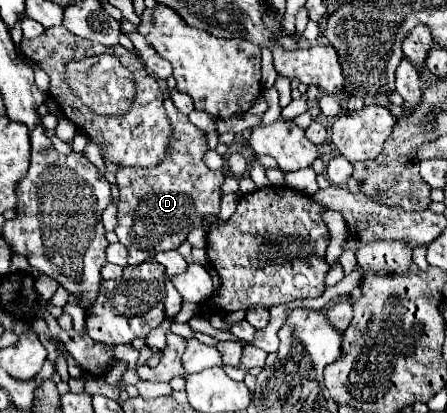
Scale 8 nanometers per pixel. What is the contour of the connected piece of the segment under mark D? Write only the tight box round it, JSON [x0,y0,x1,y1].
[115,100,225,264]

